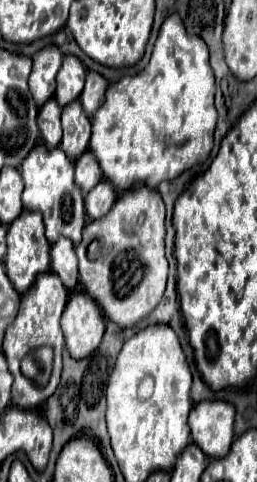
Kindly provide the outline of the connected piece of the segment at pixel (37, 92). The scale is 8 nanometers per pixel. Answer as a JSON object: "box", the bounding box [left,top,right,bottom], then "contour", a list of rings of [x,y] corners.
{"box":[29,45,63,107],"contour":[[[49,45],[33,55],[33,73],[29,77],[29,87],[37,107],[41,107],[43,103],[47,103],[47,99],[53,97],[55,77],[61,69],[61,61],[63,53],[55,45]]]}

